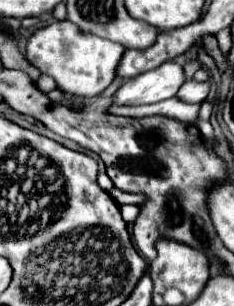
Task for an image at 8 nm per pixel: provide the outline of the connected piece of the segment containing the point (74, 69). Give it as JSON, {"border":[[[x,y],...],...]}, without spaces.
{"border":[[[55,21],[47,27],[37,29],[27,41],[27,59],[41,73],[51,75],[59,89],[75,97],[93,97],[105,91],[105,87],[115,79],[115,67],[125,47],[91,33],[83,33],[71,21]]]}

